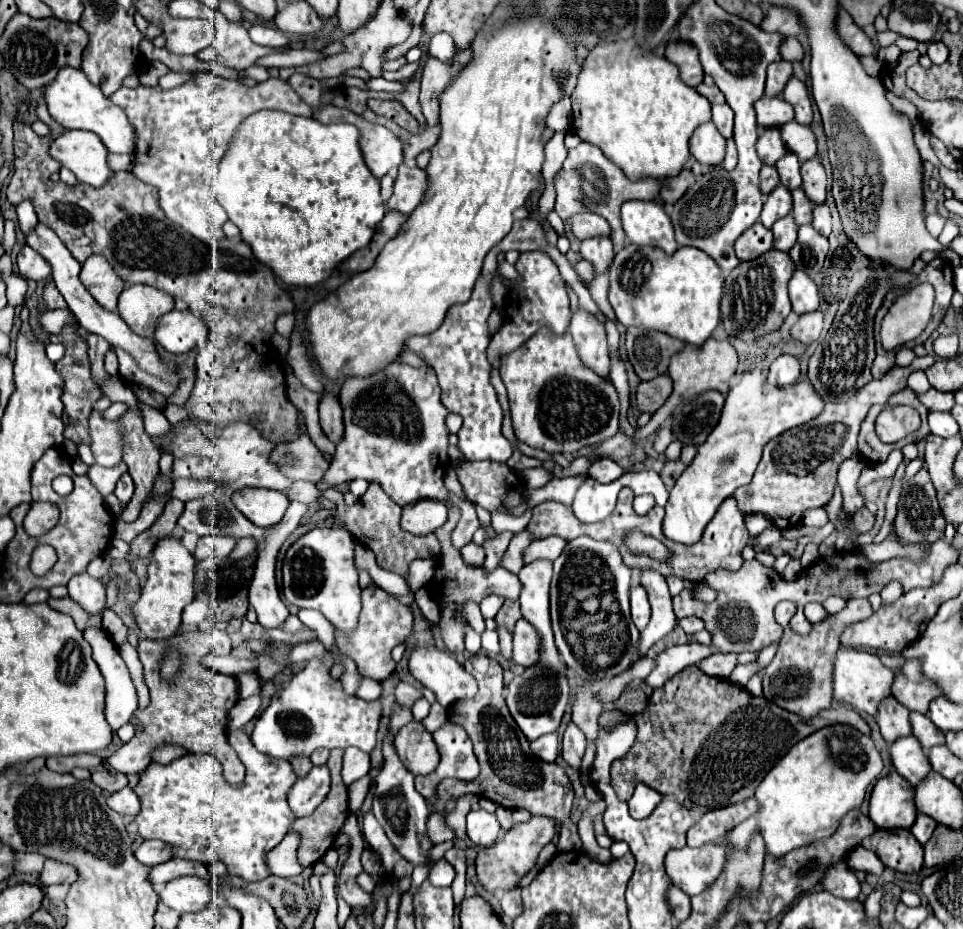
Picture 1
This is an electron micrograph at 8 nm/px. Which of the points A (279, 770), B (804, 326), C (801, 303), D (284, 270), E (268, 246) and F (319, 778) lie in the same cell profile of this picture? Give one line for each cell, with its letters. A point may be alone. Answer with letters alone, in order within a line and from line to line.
A
B
C
D E
F

